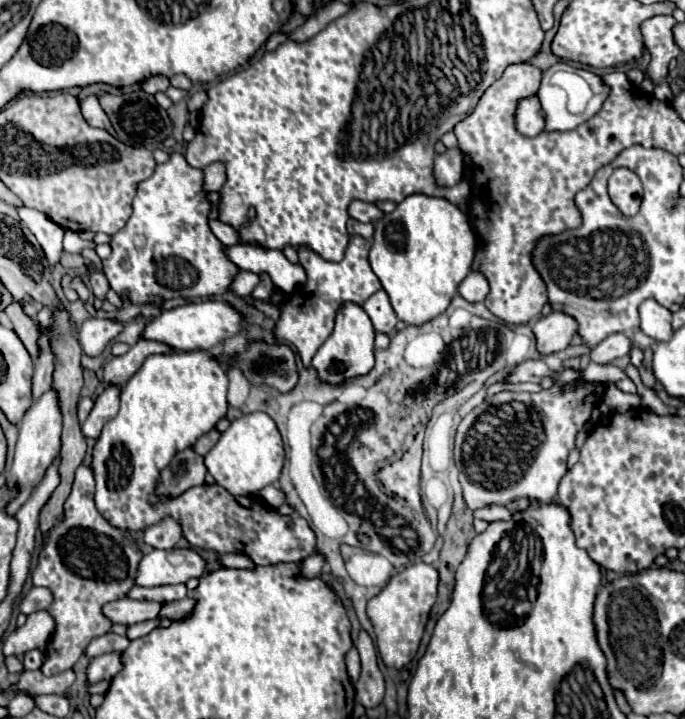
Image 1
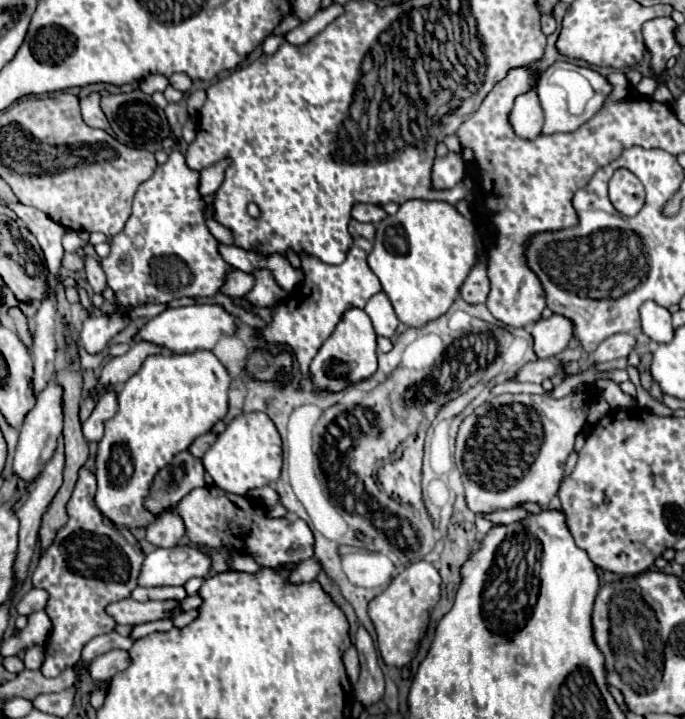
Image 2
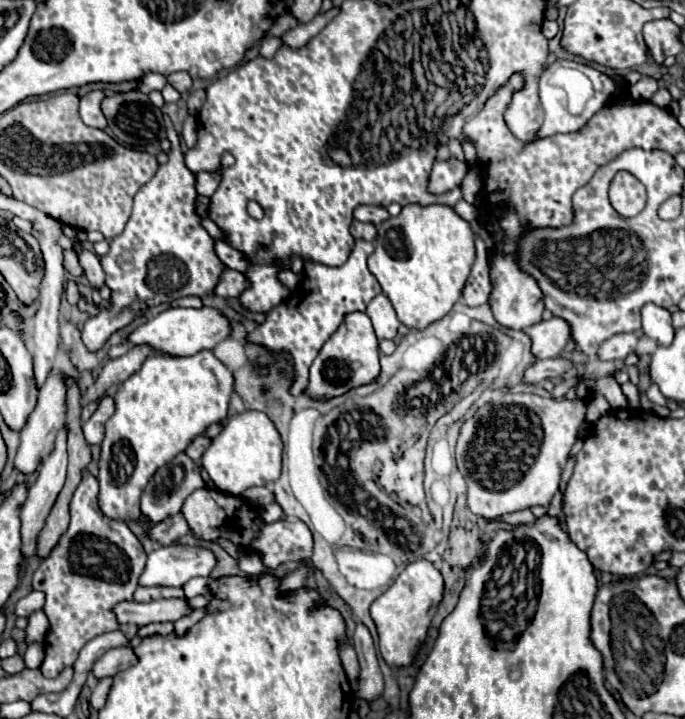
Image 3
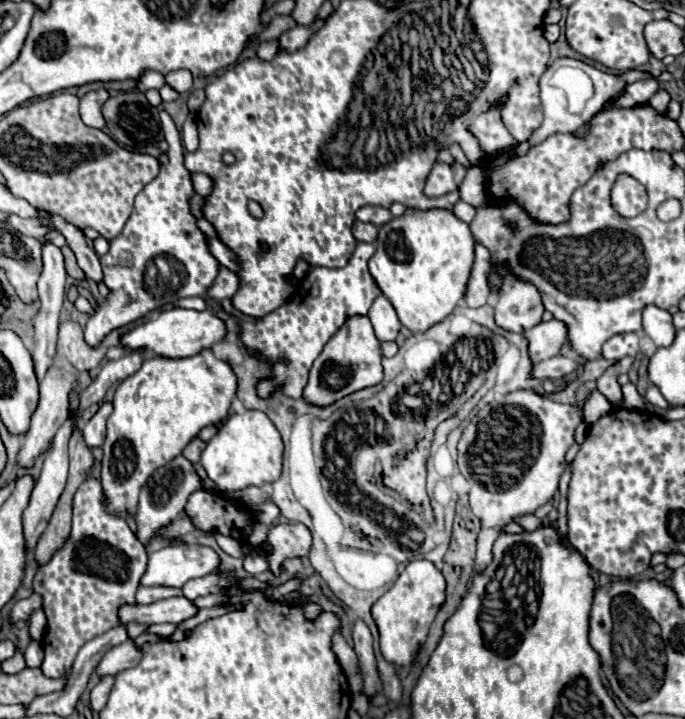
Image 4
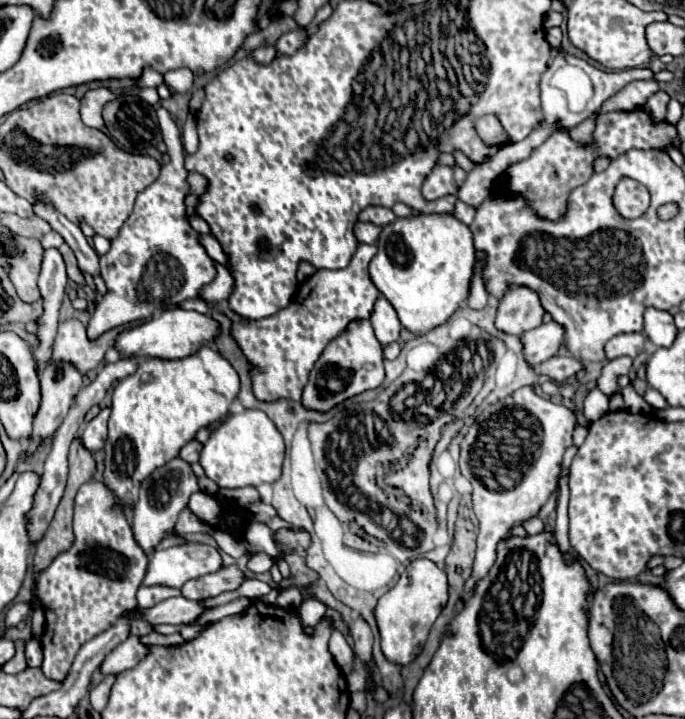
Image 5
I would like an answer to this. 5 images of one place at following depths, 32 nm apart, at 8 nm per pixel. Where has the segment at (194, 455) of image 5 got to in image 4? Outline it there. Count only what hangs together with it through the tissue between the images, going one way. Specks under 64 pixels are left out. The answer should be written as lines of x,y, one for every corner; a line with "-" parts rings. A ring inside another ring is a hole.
194,438
194,440
182,450
182,456
194,464
194,462
200,460
200,452
204,450
204,446
206,446
206,444
204,444
200,438

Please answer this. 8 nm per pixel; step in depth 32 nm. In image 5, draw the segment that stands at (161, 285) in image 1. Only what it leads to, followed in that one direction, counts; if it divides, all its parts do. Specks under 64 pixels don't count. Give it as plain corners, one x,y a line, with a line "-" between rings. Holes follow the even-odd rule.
162,106
156,108
156,116
158,116
164,144
166,144
168,154
170,154
170,162
162,166
160,178
136,196
136,204
134,204
132,214
122,224
118,236
112,240
110,250
104,256
100,256
100,274
106,282
108,292
96,302
98,308
92,312
92,318
88,324
90,338
100,336
102,332
106,332
114,326
122,326
122,324
142,320
142,318
144,320
152,318
152,314
158,310
164,310
168,306
178,306
180,302
184,302
188,298
196,298
200,288
204,284
210,284
216,278
214,262
204,252
204,248
198,244
198,234
190,228
186,212
184,212
184,196
188,194
188,184
186,184
188,170
184,168
184,148
180,142
180,130
172,122
166,108
162,108

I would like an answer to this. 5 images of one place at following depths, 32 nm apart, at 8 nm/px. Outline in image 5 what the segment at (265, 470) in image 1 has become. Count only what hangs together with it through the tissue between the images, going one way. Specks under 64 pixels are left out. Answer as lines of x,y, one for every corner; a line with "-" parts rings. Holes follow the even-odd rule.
244,410
242,414
230,414
212,430
200,452
200,466
218,488
258,486
262,482
272,484
280,478
284,452
284,438
270,418
262,410

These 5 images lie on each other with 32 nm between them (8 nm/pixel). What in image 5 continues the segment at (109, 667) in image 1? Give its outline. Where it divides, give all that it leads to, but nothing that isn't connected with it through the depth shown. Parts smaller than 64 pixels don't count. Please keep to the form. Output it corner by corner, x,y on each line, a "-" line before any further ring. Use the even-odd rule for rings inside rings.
130,636
126,642
116,646
106,660
102,662
102,672
104,674
120,674
128,668
134,668
146,654
148,654
146,644
140,642
140,636

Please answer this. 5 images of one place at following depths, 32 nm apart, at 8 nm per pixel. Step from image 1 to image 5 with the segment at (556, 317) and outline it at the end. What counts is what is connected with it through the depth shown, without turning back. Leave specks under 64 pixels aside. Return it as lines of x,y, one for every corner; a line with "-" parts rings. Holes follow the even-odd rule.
556,322
542,324
534,330
528,330
520,336
524,360
530,368
538,368
544,360
552,358
558,348
564,344
564,330

